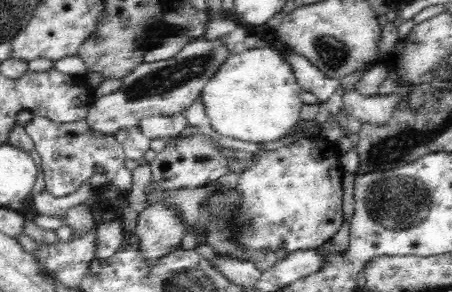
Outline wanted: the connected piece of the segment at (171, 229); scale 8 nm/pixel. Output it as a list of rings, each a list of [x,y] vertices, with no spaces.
[[[163,201],[139,213],[134,231],[139,239],[138,252],[146,257],[148,265],[156,264],[166,252],[179,247],[184,233],[183,216]]]

